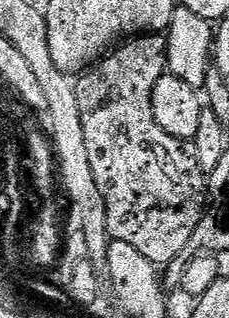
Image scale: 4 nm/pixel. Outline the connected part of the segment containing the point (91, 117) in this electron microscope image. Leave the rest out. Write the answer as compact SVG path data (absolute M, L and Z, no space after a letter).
M140 34L116 45L94 66L78 75L75 83L89 168L93 168L93 180L97 180L97 189L105 202L107 237L137 248L137 252L157 268L170 266L182 250L190 247L205 205L205 175L194 149L184 139L169 136L169 132L157 124L157 116L153 116L153 88L157 88L157 80L166 73L166 37Z

